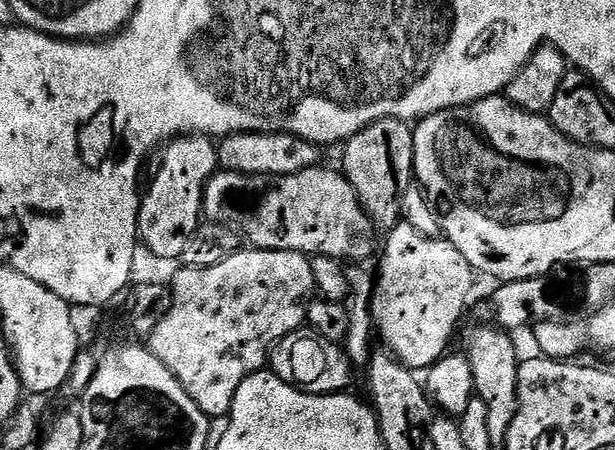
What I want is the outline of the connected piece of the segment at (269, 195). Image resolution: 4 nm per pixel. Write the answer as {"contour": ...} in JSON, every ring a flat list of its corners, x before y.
{"contour":[[323,166,278,177,220,170,203,185,202,218,230,227,260,251,299,251,308,257,328,255,338,261,365,261,375,247,371,240,373,220,346,175]]}

